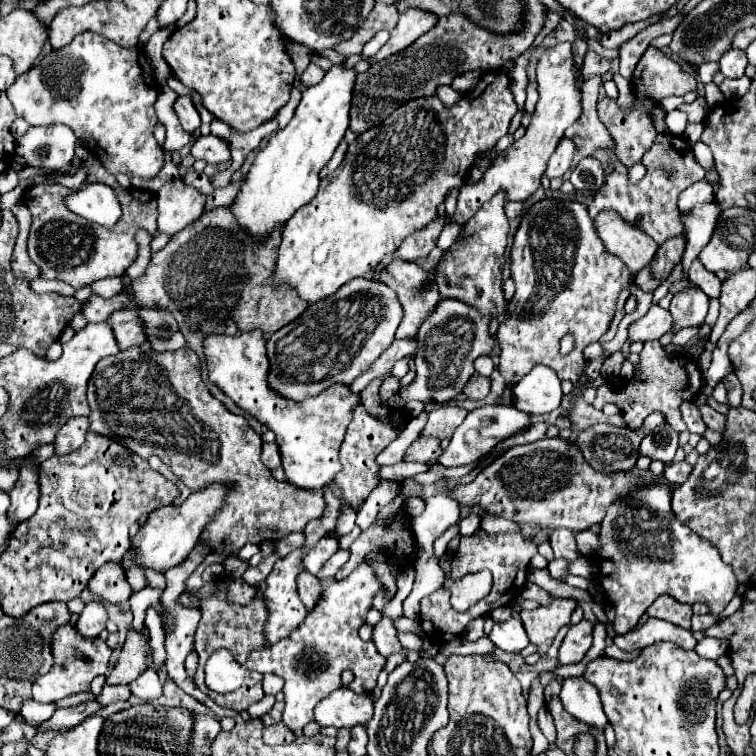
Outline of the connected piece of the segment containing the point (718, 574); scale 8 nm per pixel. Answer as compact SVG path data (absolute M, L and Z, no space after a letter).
M652 485L614 503L602 521L598 557L604 561L598 561L598 583L616 611L614 629L620 635L628 633L662 593L690 605L706 603L712 615L722 613L736 595L738 581L732 567L722 561L718 547L668 515L668 497L672 493L666 485Z

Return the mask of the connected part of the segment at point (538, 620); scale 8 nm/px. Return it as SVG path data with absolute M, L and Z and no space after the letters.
M554 599L546 607L536 607L532 611L522 611L522 623L528 633L530 643L538 649L540 655L546 655L546 651L552 645L552 639L556 637L558 629L566 623L570 623L570 615L576 609L576 601L572 599Z

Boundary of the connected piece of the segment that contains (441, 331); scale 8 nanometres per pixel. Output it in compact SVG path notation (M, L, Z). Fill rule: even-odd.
M440 299L418 329L418 349L414 355L416 379L400 389L402 401L408 403L432 399L438 403L448 403L462 393L464 385L474 375L474 361L480 355L490 355L496 347L496 339L490 335L490 321L490 315L482 315L476 307L460 299Z

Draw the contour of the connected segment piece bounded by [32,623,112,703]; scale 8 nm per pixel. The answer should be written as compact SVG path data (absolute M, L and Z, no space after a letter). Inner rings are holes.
M70 623L58 627L52 633L50 645L52 645L54 665L46 675L40 675L32 685L32 699L38 701L38 703L54 703L62 697L68 697L68 695L74 695L74 693L80 693L80 691L88 691L92 679L96 675L106 673L108 663L110 663L110 655L112 655L106 641L102 641L100 637L86 639Z

